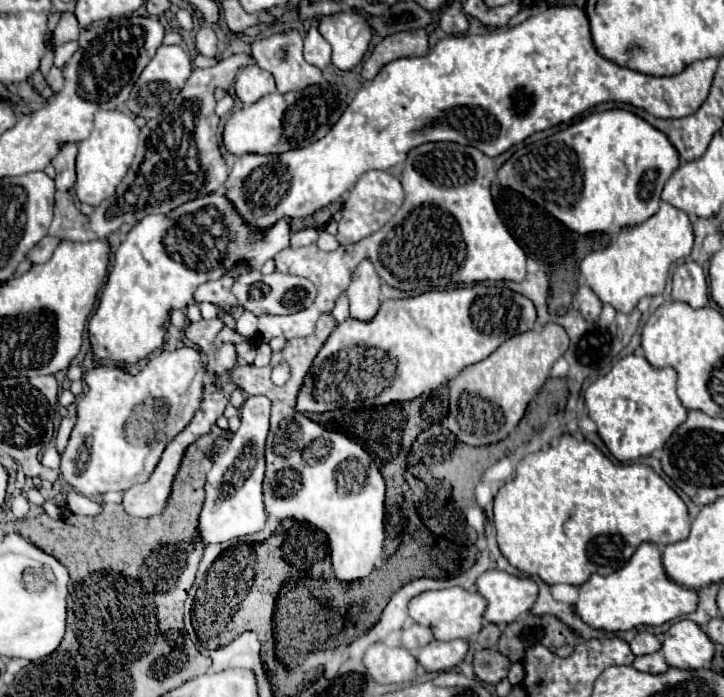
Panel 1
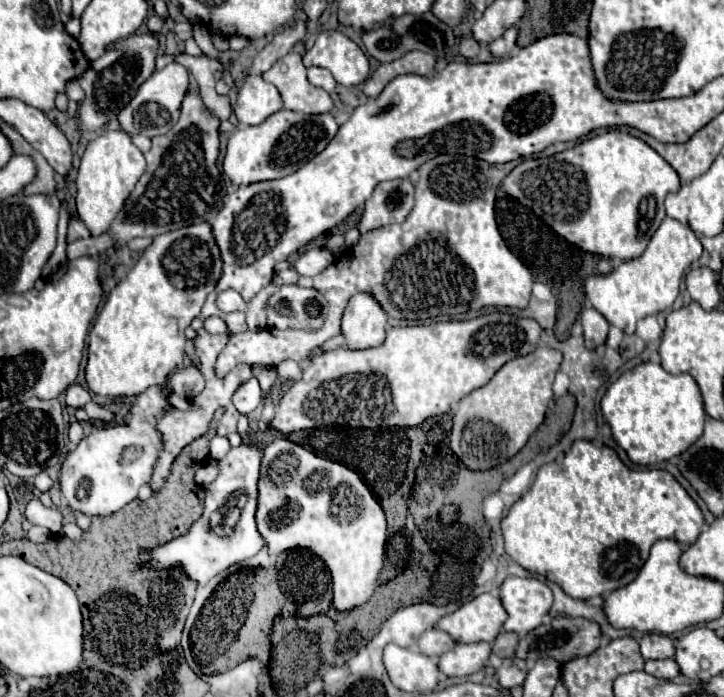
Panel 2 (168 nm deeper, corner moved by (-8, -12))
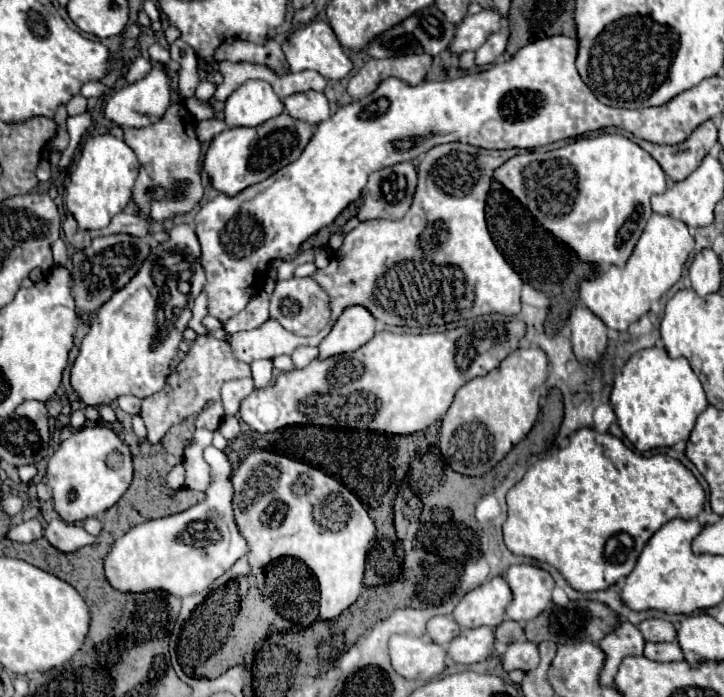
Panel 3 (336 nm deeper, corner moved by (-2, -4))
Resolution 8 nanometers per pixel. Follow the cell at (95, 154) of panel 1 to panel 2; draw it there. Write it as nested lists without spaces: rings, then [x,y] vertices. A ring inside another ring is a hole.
[[[122,130],[104,132],[88,144],[76,176],[76,210],[78,218],[86,224],[92,236],[100,236],[110,228],[112,220],[122,210],[144,168],[144,154],[132,144],[130,136]]]

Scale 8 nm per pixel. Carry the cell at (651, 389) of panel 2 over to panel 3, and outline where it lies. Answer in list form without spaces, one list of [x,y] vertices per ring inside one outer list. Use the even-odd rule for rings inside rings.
[[[662,346],[640,350],[614,378],[610,404],[618,426],[636,450],[648,452],[686,442],[698,414],[708,408],[706,394],[686,358],[668,358]]]

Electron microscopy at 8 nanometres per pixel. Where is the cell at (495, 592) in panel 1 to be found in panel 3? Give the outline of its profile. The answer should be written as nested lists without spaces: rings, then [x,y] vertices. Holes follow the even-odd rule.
[[[530,564],[510,566],[506,572],[506,582],[514,594],[514,600],[506,608],[506,618],[520,624],[534,620],[540,612],[552,610],[552,576]]]

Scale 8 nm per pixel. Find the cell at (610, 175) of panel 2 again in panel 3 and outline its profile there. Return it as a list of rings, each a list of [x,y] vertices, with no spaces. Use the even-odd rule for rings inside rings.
[[[608,132],[578,138],[552,152],[522,152],[496,168],[494,178],[584,262],[616,266],[626,264],[652,216],[650,196],[666,190],[660,164],[636,142]]]

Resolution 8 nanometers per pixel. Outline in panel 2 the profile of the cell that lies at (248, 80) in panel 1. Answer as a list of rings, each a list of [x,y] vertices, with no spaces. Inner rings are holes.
[[[246,74],[242,78],[242,88],[234,104],[238,122],[246,126],[258,126],[278,110],[282,110],[280,92],[272,84],[264,82],[260,76]]]

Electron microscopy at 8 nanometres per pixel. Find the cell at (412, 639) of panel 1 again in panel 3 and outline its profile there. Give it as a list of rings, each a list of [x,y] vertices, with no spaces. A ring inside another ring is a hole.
[[[434,616],[426,624],[426,636],[440,646],[446,646],[458,634],[460,634],[460,626],[454,622],[452,616]]]

